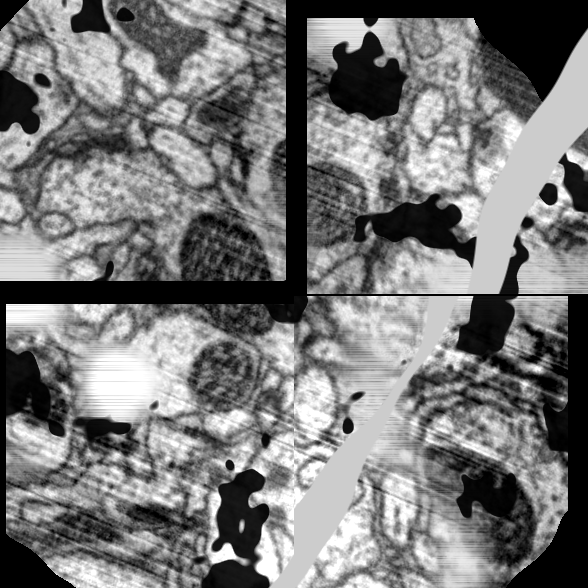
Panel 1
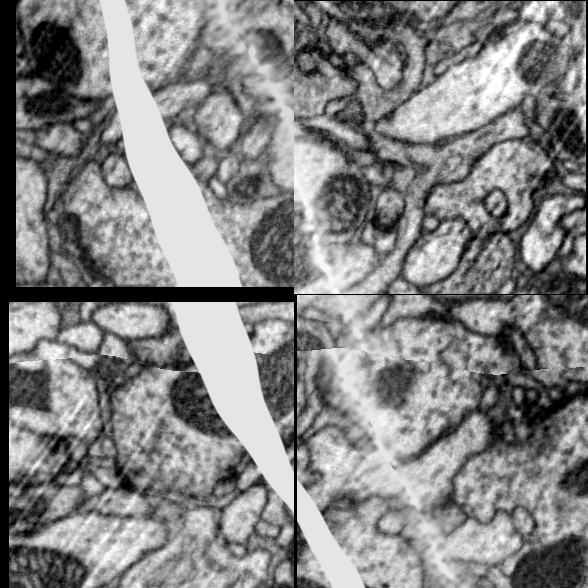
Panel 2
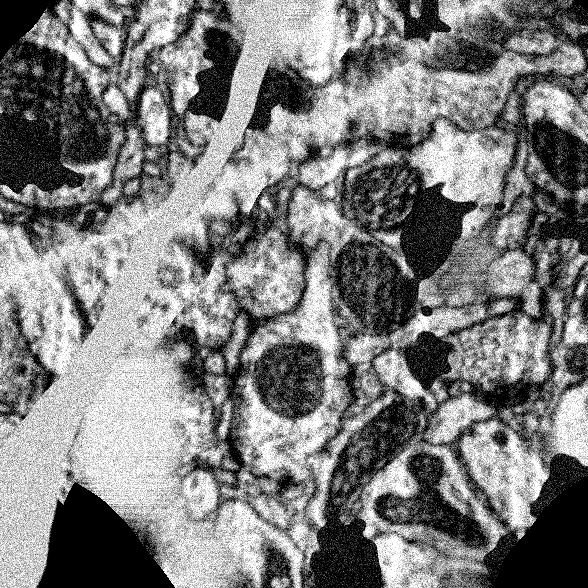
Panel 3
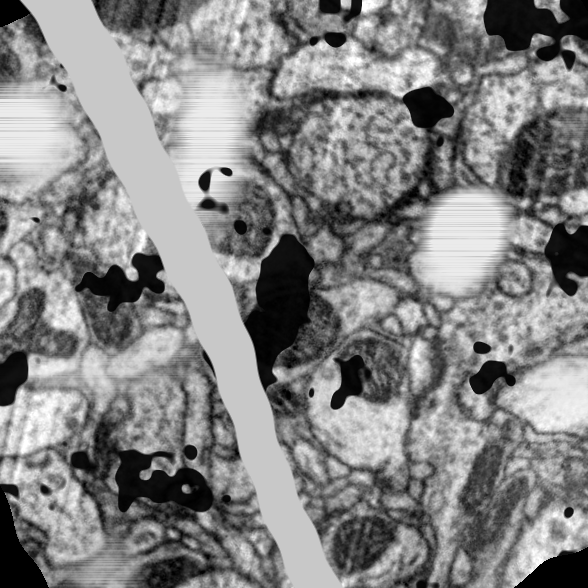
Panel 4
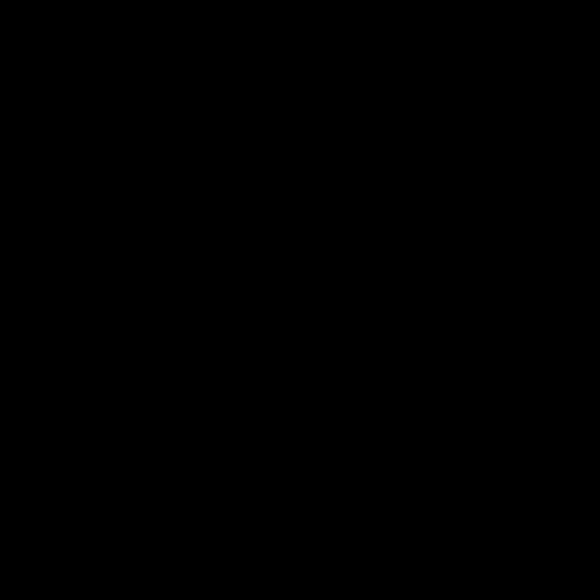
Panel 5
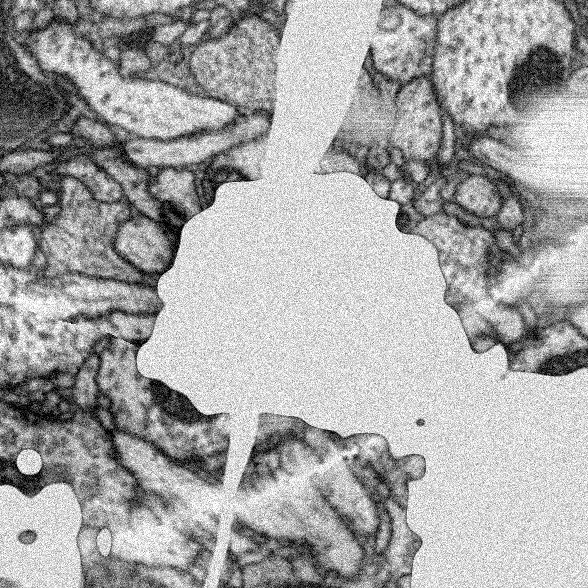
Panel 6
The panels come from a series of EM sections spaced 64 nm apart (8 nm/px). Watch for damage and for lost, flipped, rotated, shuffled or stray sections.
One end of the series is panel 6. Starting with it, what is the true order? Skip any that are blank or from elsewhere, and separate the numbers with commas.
6, 2, 1, 4, 3

